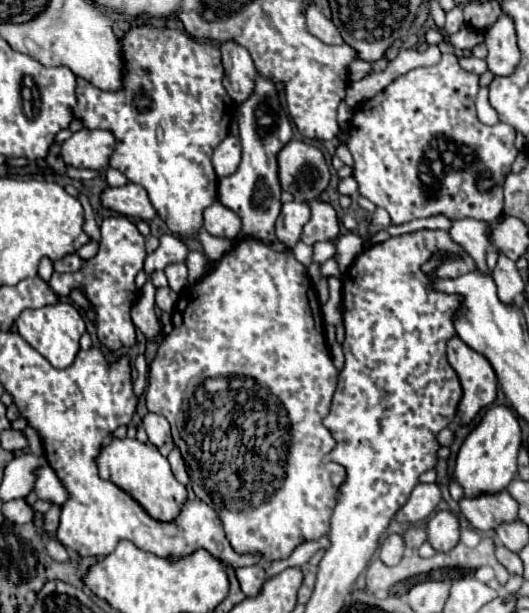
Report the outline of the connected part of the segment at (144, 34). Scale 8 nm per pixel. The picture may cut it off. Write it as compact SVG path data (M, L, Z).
M141 24L141 26L133 26L129 32L125 32L121 36L121 52L123 52L123 86L115 92L107 92L107 90L101 90L93 84L89 84L87 80L83 78L77 78L77 104L71 108L73 116L79 118L83 122L85 128L99 128L99 130L109 130L113 136L115 136L115 150L113 154L109 156L109 166L119 170L121 174L125 174L125 178L133 184L139 184L145 188L153 208L157 210L157 214L161 216L161 220L171 228L173 234L179 234L179 236L193 236L199 228L201 228L201 220L203 220L203 210L213 204L217 200L217 174L213 170L213 164L211 164L211 154L215 150L215 146L227 138L229 134L229 122L233 118L233 112L235 112L235 102L231 100L231 96L227 94L227 90L223 88L221 80L223 80L223 66L221 66L221 52L219 52L219 46L215 44L209 44L209 42L199 42L199 40L193 40L193 36L185 34L185 32L179 32L175 28L167 28L167 26L151 26L151 24Z

